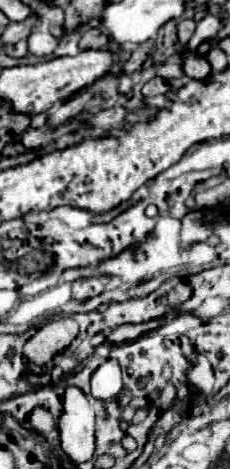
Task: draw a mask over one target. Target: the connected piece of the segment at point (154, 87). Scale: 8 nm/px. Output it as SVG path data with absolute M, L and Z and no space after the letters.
M157 75L153 79L149 79L145 83L145 87L141 89L143 95L157 95L157 93L167 93L167 91L171 91L171 85L165 79L157 77Z

